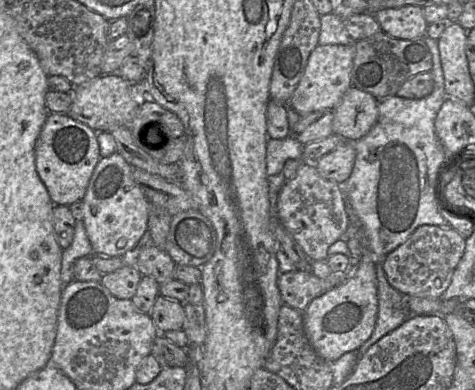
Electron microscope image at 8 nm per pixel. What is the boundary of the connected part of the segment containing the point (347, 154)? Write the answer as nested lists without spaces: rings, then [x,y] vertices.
[[[344,140],[339,147],[315,162],[314,166],[320,176],[340,184],[350,177],[355,159],[353,142]]]

